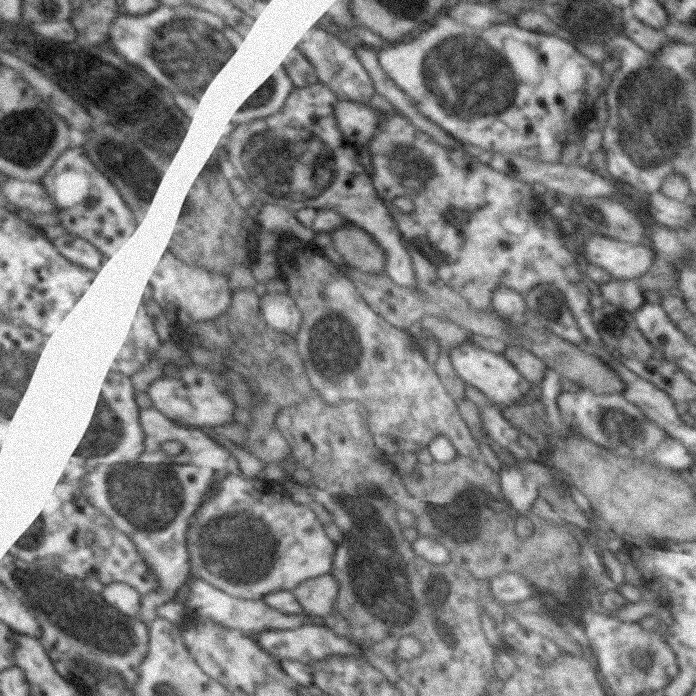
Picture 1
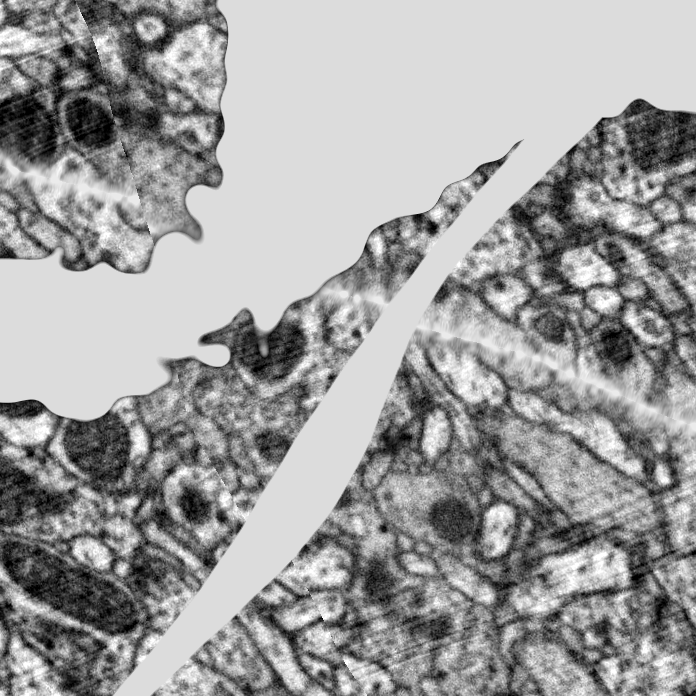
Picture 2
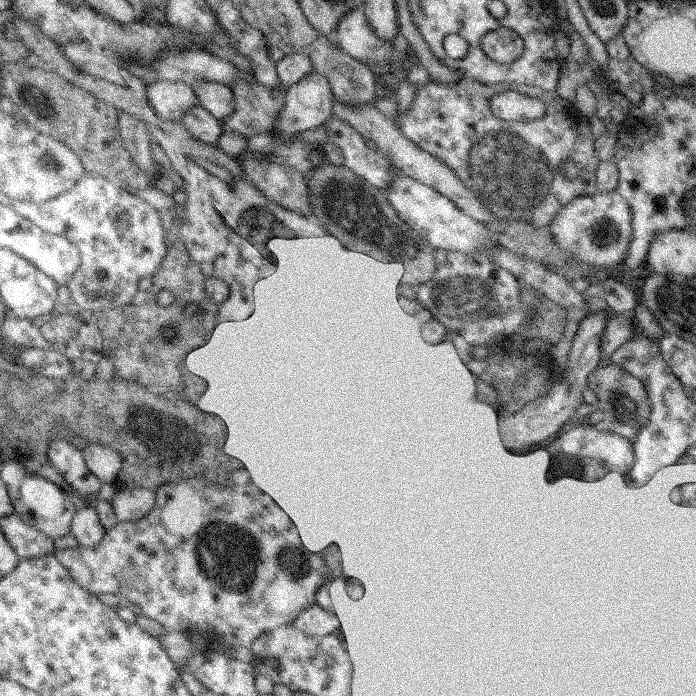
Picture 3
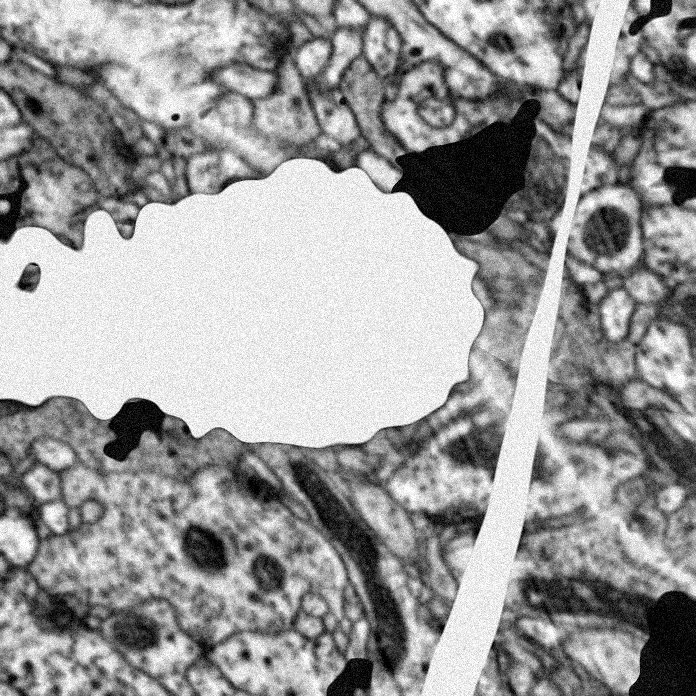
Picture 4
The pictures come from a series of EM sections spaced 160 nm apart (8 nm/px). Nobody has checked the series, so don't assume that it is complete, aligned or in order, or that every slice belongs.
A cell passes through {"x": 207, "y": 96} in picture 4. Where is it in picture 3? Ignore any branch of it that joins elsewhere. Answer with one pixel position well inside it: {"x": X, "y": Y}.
{"x": 171, "y": 101}

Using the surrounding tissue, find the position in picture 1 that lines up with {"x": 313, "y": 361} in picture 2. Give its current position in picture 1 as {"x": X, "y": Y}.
{"x": 370, "y": 379}

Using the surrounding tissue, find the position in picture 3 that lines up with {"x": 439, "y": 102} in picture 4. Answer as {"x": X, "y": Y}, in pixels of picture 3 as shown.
{"x": 438, "y": 108}

